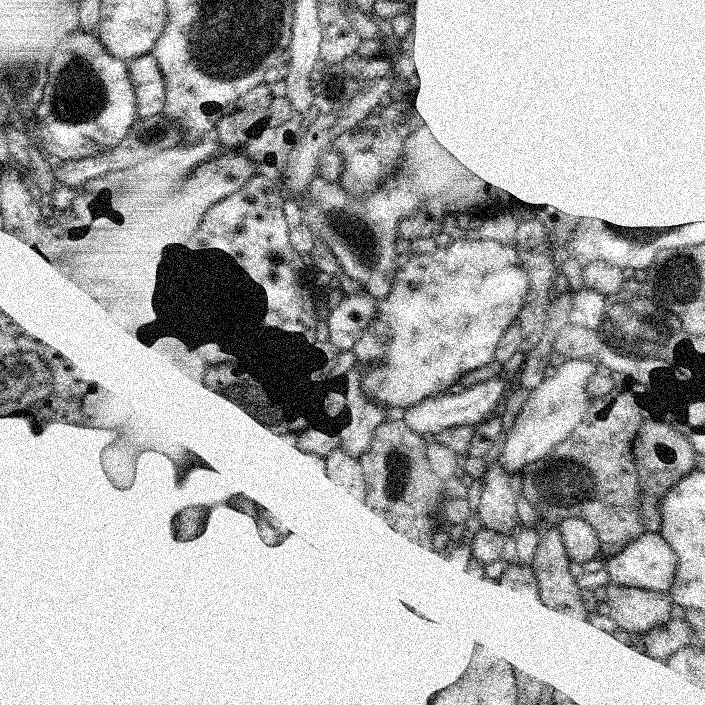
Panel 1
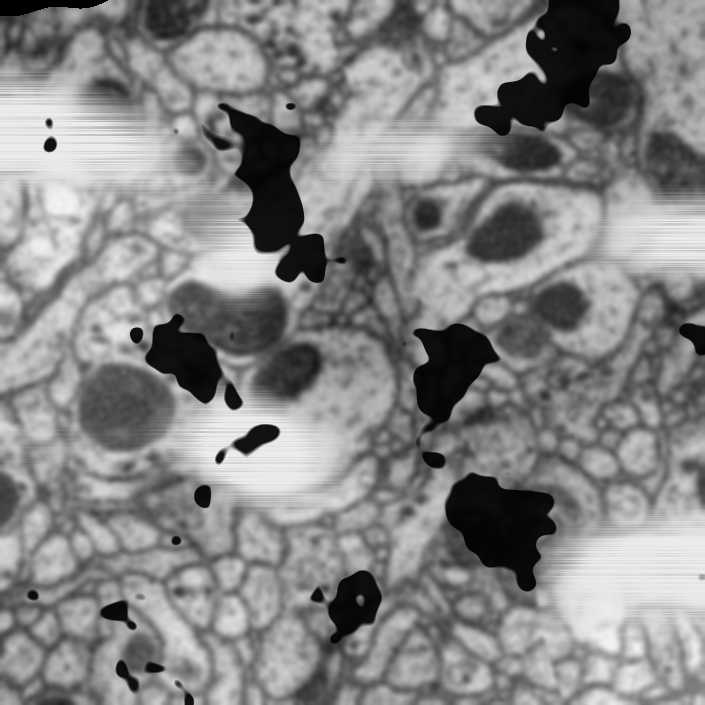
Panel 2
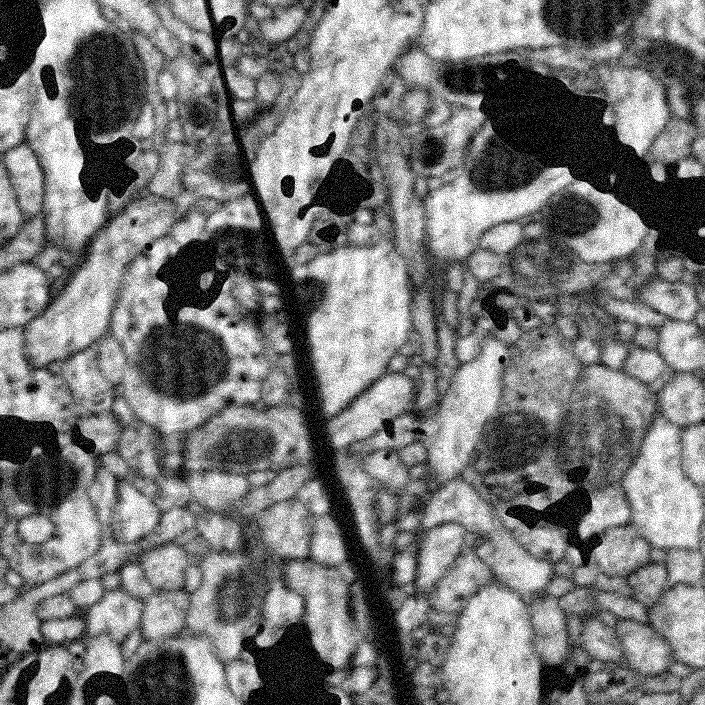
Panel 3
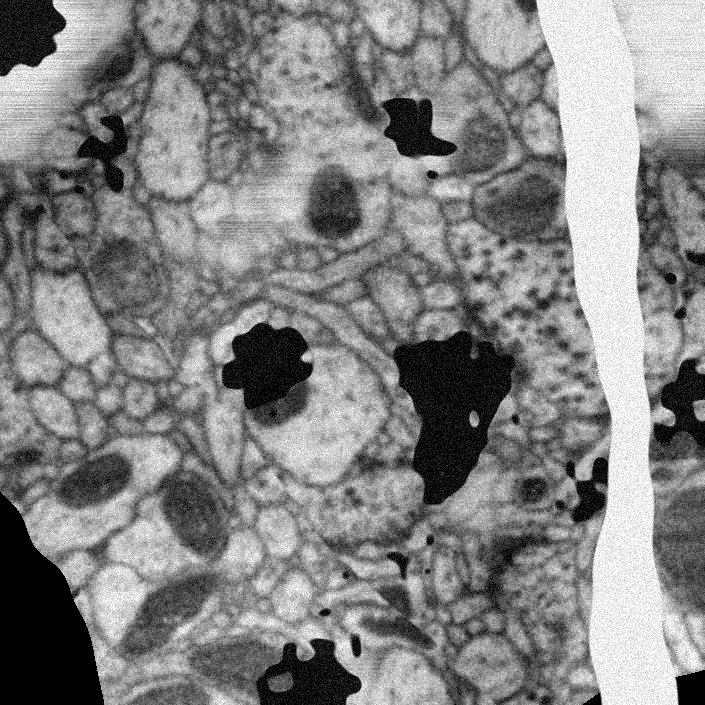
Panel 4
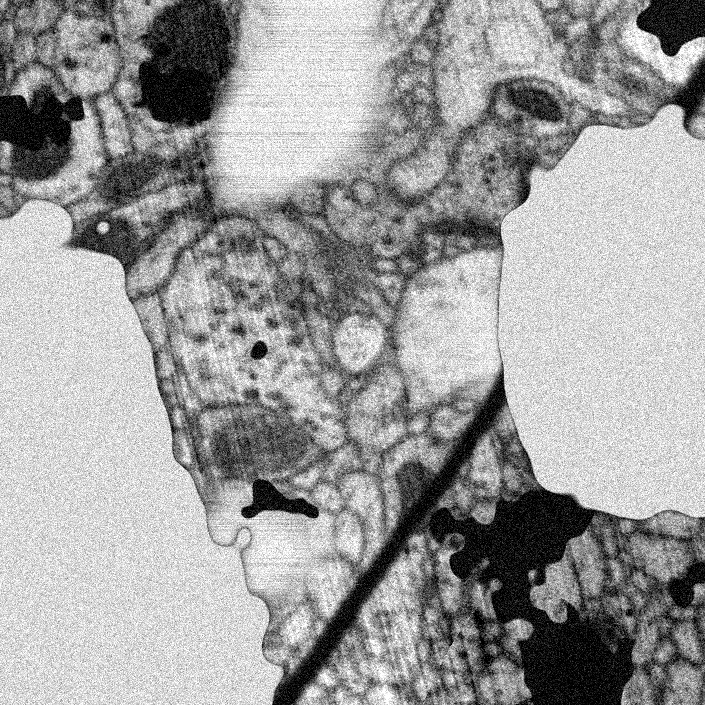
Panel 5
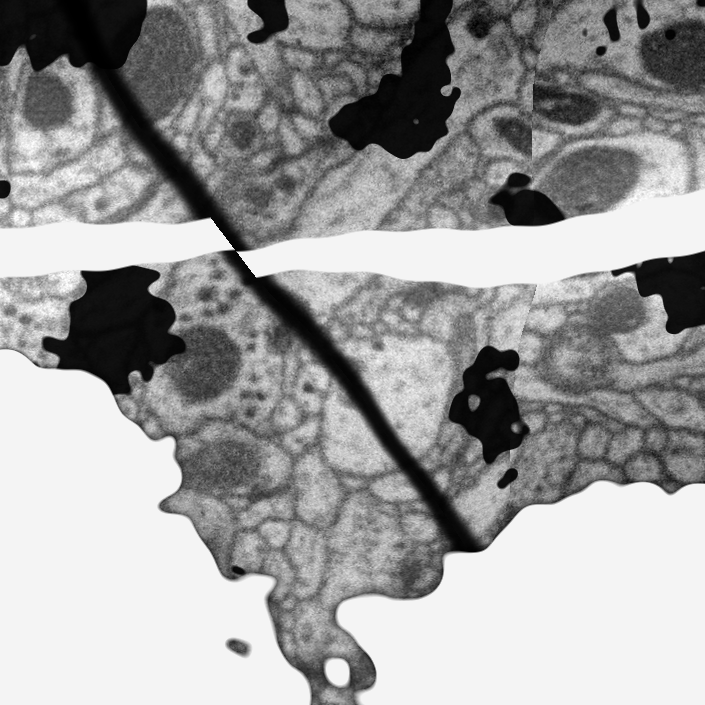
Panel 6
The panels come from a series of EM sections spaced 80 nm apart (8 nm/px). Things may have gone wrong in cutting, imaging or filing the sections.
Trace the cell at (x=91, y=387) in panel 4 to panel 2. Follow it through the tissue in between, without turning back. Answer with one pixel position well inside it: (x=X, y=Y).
(x=601, y=464)

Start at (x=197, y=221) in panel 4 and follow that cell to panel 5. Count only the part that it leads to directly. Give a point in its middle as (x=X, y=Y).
(x=487, y=517)

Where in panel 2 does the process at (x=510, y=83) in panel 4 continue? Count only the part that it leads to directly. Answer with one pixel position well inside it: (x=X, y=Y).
(x=67, y=665)

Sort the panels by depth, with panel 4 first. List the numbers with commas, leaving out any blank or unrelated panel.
4, 5, 1, 6, 3, 2

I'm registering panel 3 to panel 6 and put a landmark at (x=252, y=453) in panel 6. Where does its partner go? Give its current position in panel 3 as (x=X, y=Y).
(x=268, y=423)

